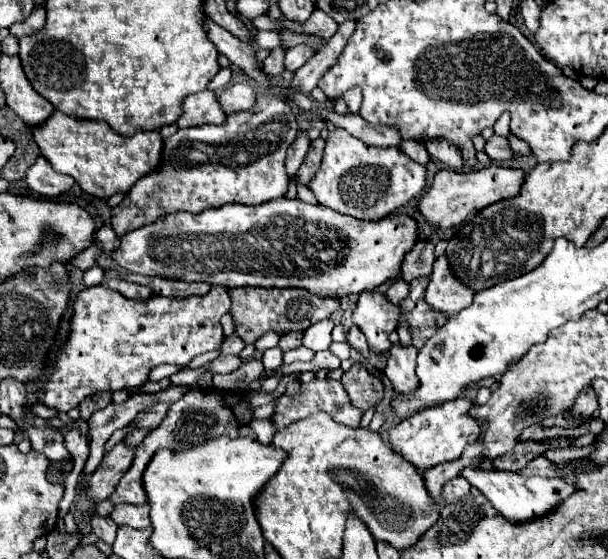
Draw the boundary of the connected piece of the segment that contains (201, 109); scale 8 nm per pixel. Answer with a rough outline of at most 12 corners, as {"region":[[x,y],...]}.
{"region":[[203,90],[183,100],[177,128],[221,124],[225,112]]}

